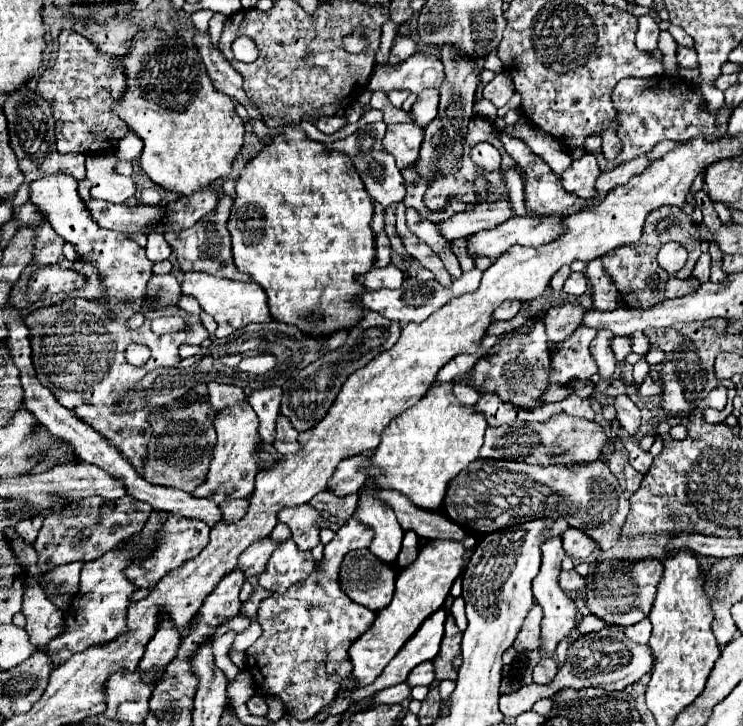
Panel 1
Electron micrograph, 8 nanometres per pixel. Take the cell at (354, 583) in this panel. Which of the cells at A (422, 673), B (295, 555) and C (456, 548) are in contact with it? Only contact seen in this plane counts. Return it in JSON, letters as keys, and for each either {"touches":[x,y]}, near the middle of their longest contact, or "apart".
{"A":"apart","B":"apart","C":{"touches":[393,593]}}

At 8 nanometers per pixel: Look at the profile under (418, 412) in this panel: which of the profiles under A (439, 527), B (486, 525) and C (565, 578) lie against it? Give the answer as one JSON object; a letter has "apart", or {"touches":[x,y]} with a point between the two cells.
{"A":{"touches":[409,499]},"B":{"touches":[452,478]},"C":"apart"}

